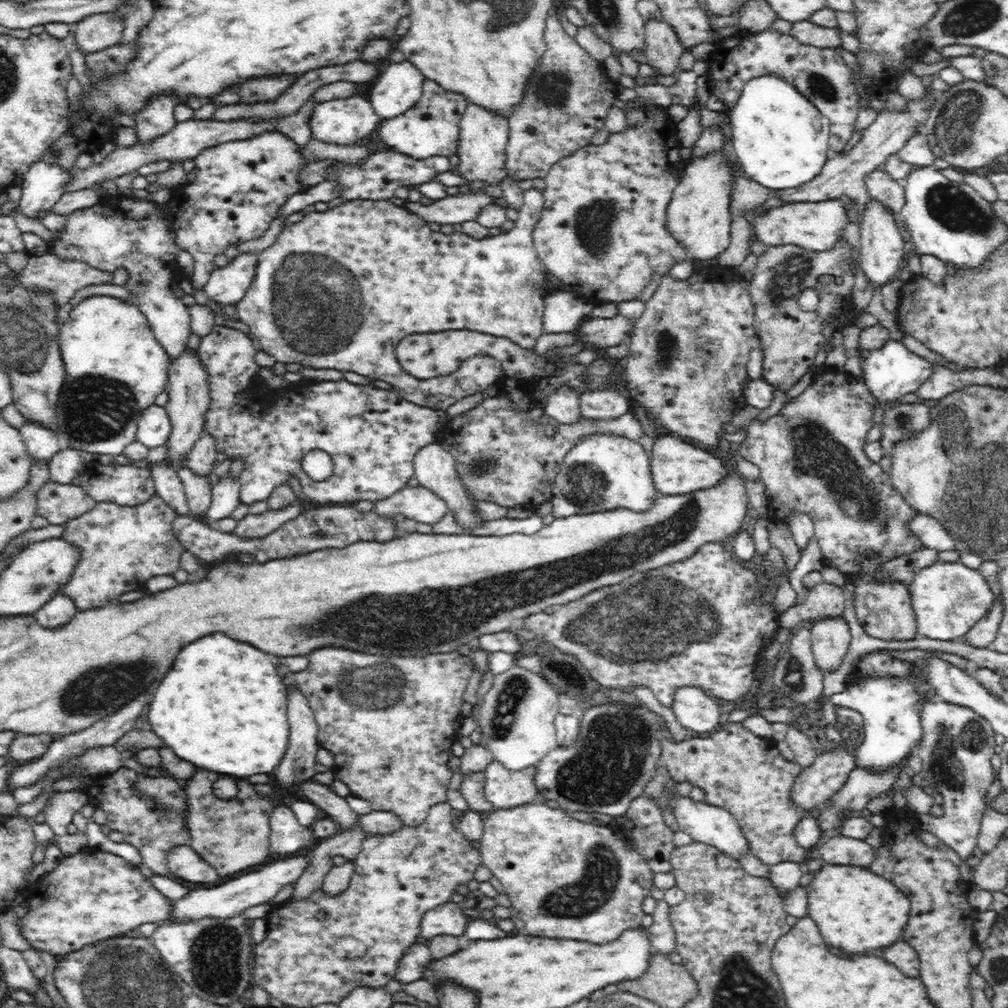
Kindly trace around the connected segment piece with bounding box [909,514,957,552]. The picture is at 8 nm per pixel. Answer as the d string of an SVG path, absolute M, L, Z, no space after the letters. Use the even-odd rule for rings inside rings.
M921 516L909 524L909 529L922 541L924 547L940 551L956 551L957 543L944 526L932 516Z

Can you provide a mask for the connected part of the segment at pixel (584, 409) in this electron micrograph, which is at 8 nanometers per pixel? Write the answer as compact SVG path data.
M616 390L596 392L596 400L602 404L590 404L590 392L584 391L579 396L581 416L585 419L615 419L630 412L628 400Z

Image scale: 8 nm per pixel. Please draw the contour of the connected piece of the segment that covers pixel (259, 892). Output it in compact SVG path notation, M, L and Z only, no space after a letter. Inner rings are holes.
M294 854L264 866L258 872L244 874L240 878L234 878L226 884L220 884L216 888L191 890L185 897L178 899L174 904L172 918L178 921L197 921L198 918L232 918L238 916L244 910L254 906L264 905L268 900L272 900L282 888L294 885L302 876L306 868L310 866L312 858Z

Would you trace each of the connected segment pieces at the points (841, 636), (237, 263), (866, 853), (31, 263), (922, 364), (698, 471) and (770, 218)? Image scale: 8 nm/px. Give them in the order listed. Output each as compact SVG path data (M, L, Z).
M842 617L821 619L809 626L812 637L812 654L814 663L824 676L840 668L847 655L851 641L848 623Z
M240 254L226 268L214 270L203 288L212 305L238 305L254 281L258 264L256 254Z
M834 833L818 844L820 860L826 865L868 868L875 858L875 849L865 841Z
M44 254L44 256L38 257L30 255L28 263L18 276L20 283L26 286L26 289L34 288L50 292L60 306L66 304L80 288L96 286L96 284L110 284L110 280L112 280L112 274L108 274L106 271L98 270L84 262L77 262L77 260L67 262L54 254Z
M892 339L882 348L869 351L862 366L864 366L864 384L872 392L876 402L892 402L902 398L904 394L914 393L931 374L934 374L934 368L931 368L926 358L908 350L901 341Z
M664 435L656 439L649 459L655 490L662 495L690 494L706 490L722 482L722 478L726 478L721 458L675 435Z
M823 200L822 202L788 203L772 208L765 215L756 215L753 231L760 243L767 247L798 246L812 252L832 250L844 236L844 228L848 224L845 200Z

